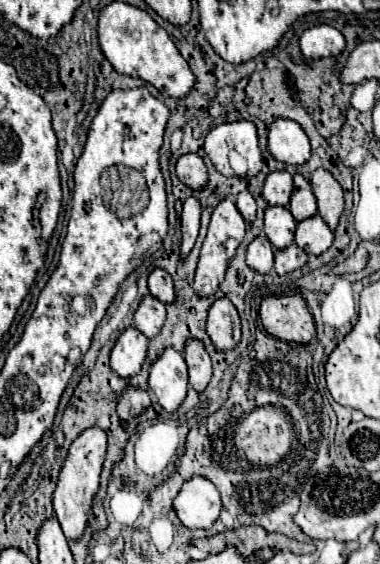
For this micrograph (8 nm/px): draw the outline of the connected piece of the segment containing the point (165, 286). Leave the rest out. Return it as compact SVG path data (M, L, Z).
M156 269L156 271L150 273L150 277L148 277L148 287L150 287L150 293L152 293L158 301L162 301L164 305L176 301L172 277L170 277L164 269Z

